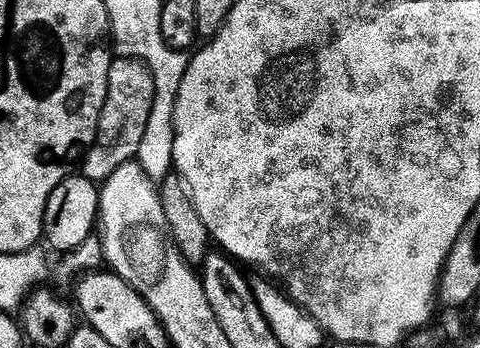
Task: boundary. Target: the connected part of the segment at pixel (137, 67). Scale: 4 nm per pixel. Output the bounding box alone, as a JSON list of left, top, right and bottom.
[81,58,153,185]

